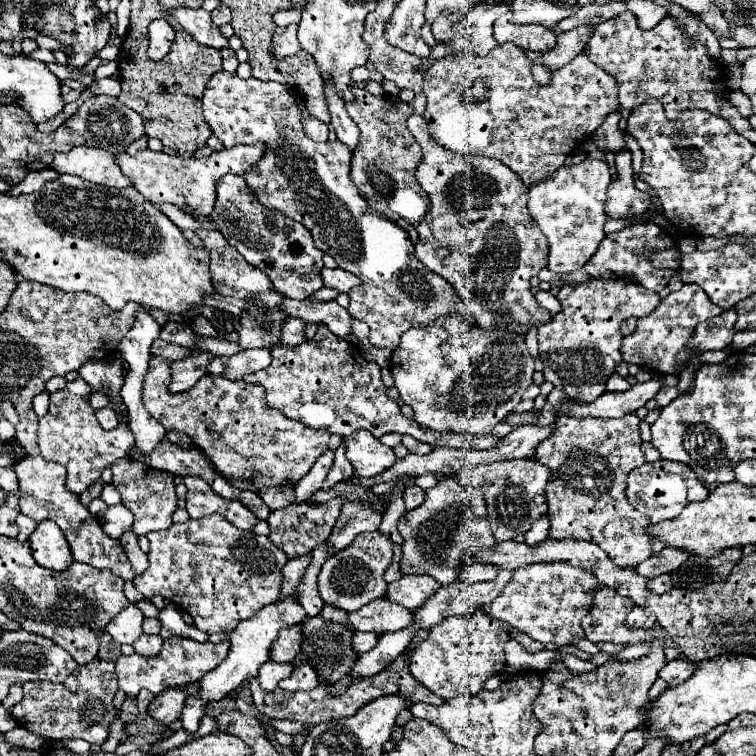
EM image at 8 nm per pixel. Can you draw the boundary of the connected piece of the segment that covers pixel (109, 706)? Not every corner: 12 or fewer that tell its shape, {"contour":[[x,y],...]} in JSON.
{"contour":[[119,642],[65,682],[25,682],[17,726],[103,744],[115,718]]}

